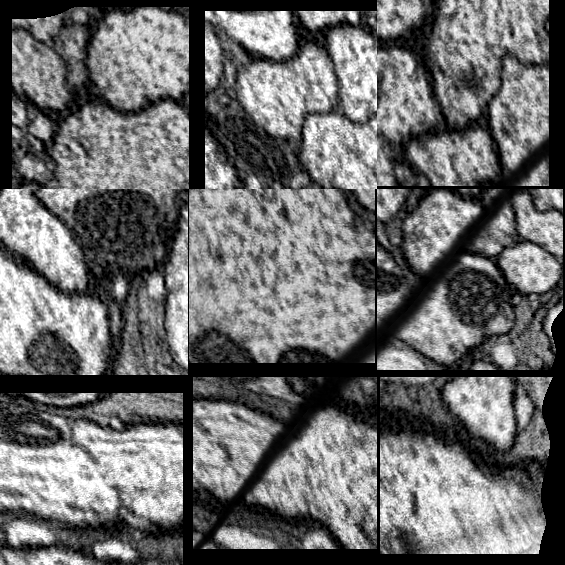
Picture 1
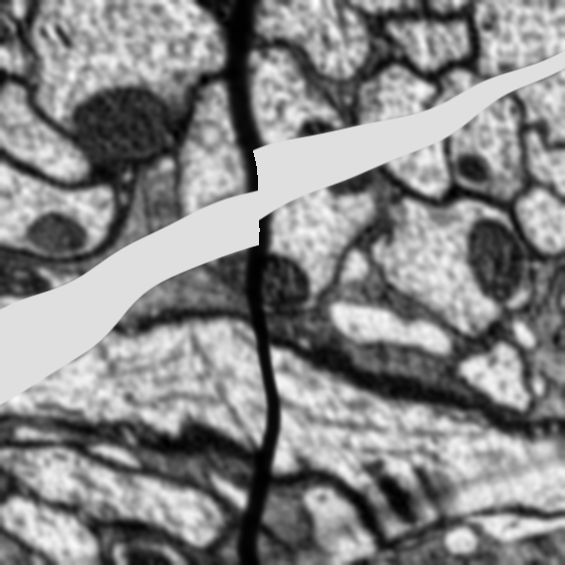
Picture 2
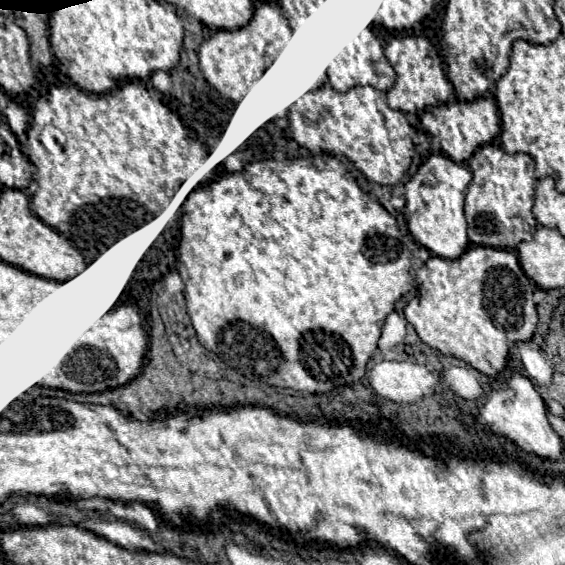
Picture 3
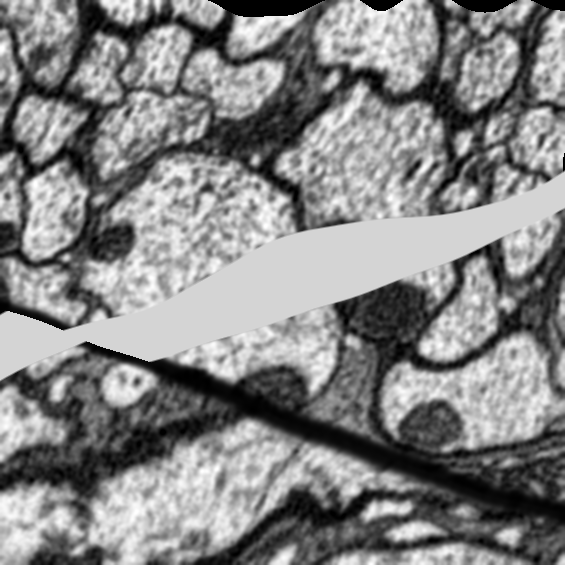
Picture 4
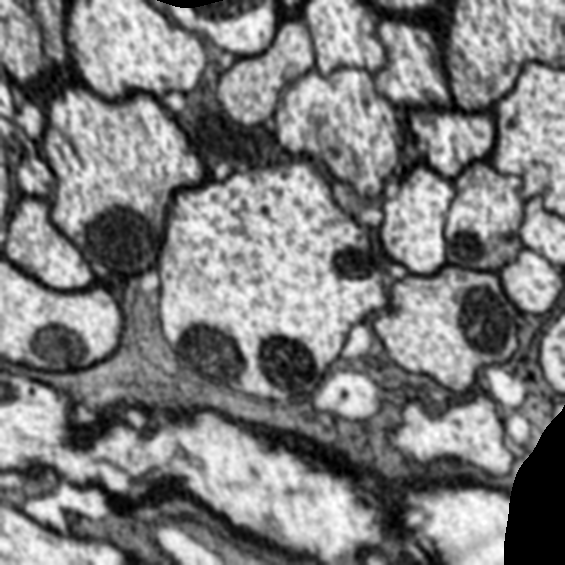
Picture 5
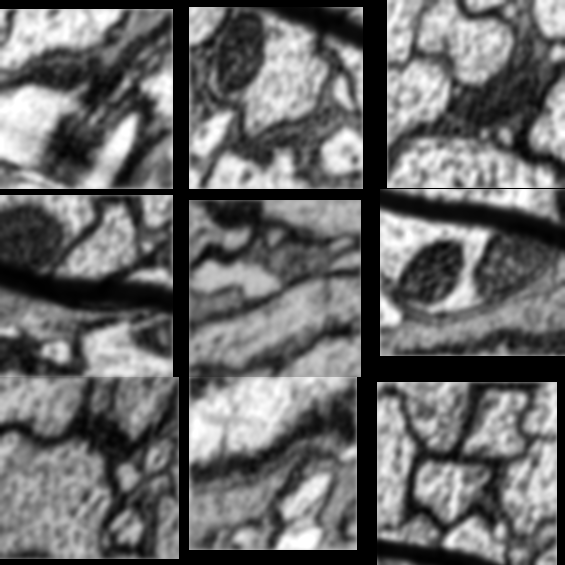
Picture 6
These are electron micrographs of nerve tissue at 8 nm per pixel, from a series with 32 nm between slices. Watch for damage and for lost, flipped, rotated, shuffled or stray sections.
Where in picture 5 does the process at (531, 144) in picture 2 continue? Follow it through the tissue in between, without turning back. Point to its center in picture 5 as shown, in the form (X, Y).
(548, 235)

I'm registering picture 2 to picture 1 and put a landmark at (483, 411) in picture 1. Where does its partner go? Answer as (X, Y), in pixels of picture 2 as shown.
(503, 384)

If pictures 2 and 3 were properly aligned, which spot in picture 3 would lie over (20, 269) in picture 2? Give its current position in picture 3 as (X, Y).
(56, 406)

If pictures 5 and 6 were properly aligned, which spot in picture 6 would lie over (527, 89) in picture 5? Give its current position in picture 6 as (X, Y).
(393, 427)

